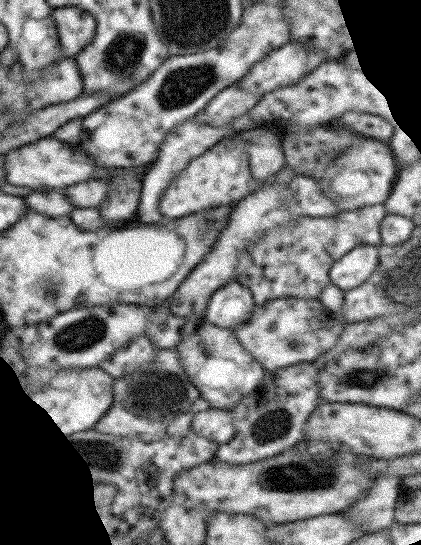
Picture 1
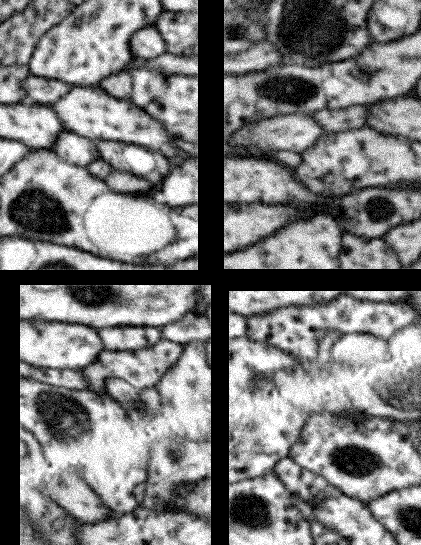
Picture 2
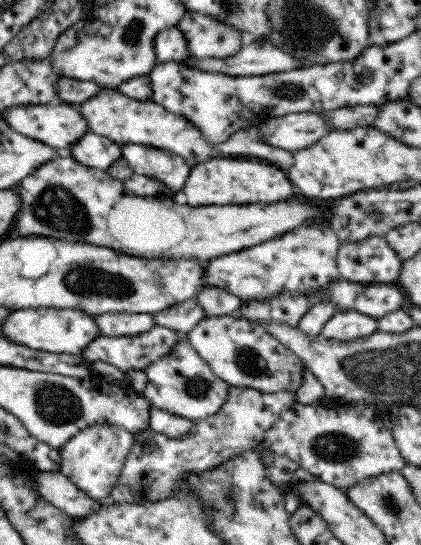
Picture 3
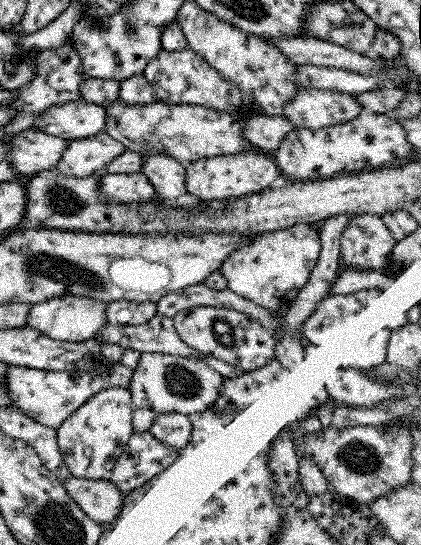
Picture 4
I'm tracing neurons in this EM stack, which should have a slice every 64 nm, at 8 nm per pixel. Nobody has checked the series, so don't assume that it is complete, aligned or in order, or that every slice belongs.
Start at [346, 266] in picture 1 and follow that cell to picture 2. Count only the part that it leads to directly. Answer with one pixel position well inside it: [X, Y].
[351, 349]

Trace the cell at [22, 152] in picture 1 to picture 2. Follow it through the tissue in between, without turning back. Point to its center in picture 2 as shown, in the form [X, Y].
[88, 112]

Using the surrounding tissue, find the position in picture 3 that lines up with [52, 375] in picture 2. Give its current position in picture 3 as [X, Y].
[40, 361]

